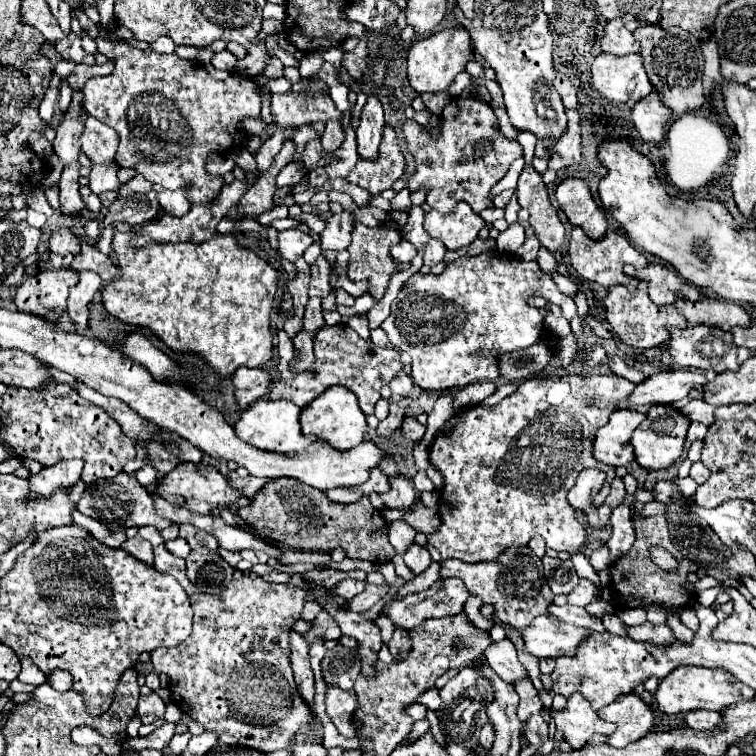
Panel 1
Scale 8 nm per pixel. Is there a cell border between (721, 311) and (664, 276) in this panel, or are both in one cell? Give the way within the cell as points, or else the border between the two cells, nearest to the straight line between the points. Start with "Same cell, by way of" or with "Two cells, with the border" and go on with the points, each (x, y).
Two cells, with the border (673, 305), (673, 303), (677, 302), (680, 298), (696, 301), (699, 300), (703, 295)

